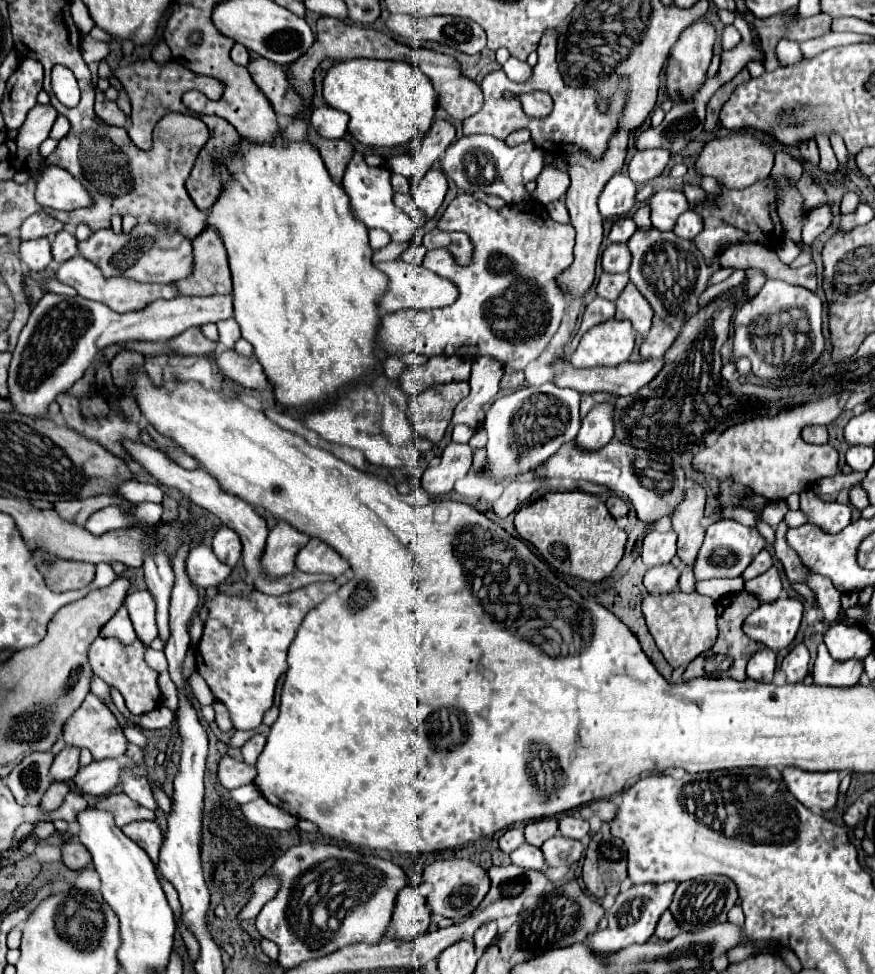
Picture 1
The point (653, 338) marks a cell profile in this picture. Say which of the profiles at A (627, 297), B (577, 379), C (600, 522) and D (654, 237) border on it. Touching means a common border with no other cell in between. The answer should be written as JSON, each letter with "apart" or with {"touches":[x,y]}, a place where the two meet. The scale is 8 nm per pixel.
{"A":{"touches":[651,327]},"B":{"touches":[653,358]},"C":"apart","D":{"touches":[664,321]}}

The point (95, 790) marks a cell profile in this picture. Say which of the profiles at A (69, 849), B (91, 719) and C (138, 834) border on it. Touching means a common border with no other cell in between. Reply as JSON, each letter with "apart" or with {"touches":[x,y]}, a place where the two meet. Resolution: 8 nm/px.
{"A":"apart","B":{"touches":[107,758]},"C":"apart"}

